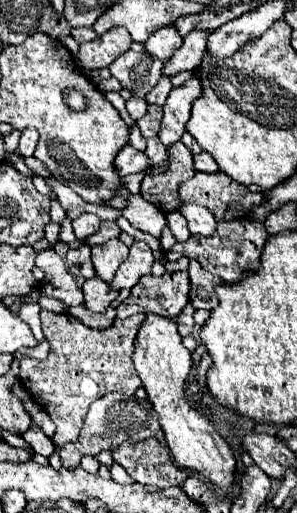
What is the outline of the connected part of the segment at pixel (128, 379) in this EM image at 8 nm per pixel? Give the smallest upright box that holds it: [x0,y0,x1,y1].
[20,310,146,448]

